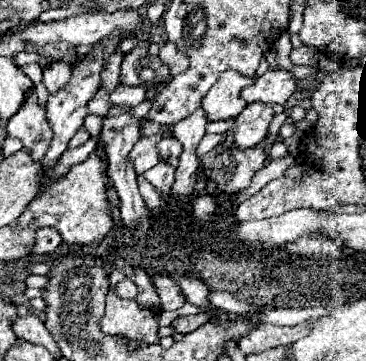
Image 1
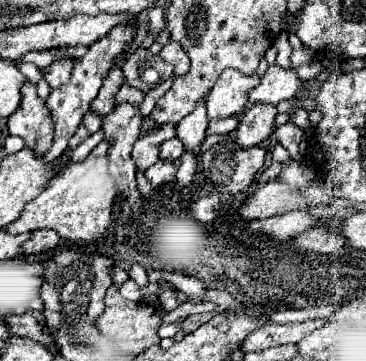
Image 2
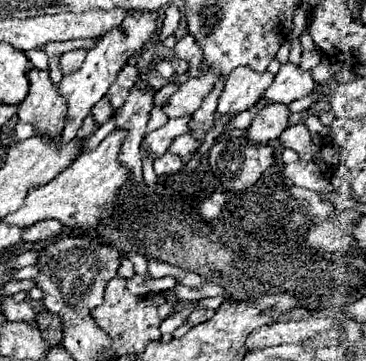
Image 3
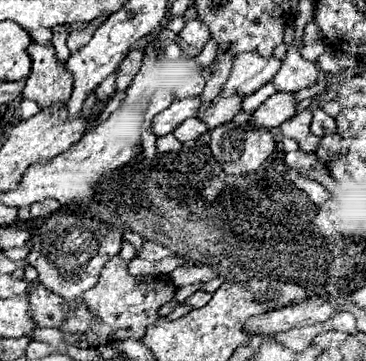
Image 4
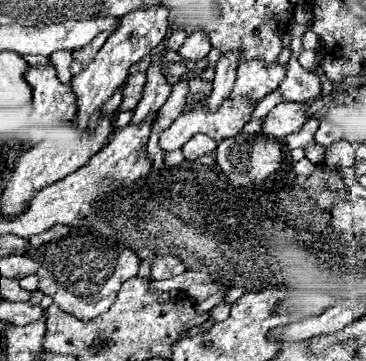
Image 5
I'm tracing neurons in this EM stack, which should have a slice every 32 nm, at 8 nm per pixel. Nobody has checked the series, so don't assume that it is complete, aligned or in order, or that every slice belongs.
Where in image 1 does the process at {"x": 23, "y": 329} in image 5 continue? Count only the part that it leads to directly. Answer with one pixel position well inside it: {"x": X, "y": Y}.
{"x": 35, "y": 359}

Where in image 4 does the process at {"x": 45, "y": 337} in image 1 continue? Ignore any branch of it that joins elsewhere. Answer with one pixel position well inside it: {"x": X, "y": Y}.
{"x": 6, "y": 287}

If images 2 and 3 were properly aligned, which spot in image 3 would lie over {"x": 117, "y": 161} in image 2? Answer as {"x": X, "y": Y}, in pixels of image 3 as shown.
{"x": 125, "y": 154}

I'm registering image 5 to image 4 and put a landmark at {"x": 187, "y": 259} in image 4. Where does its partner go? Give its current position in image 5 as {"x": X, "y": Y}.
{"x": 203, "y": 275}

